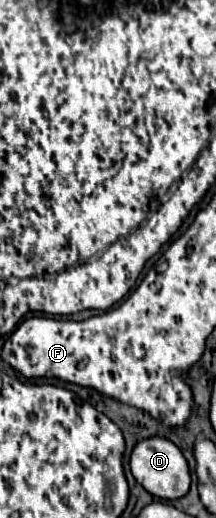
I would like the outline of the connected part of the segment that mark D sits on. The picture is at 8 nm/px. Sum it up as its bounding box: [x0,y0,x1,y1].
[129,437,191,499]

